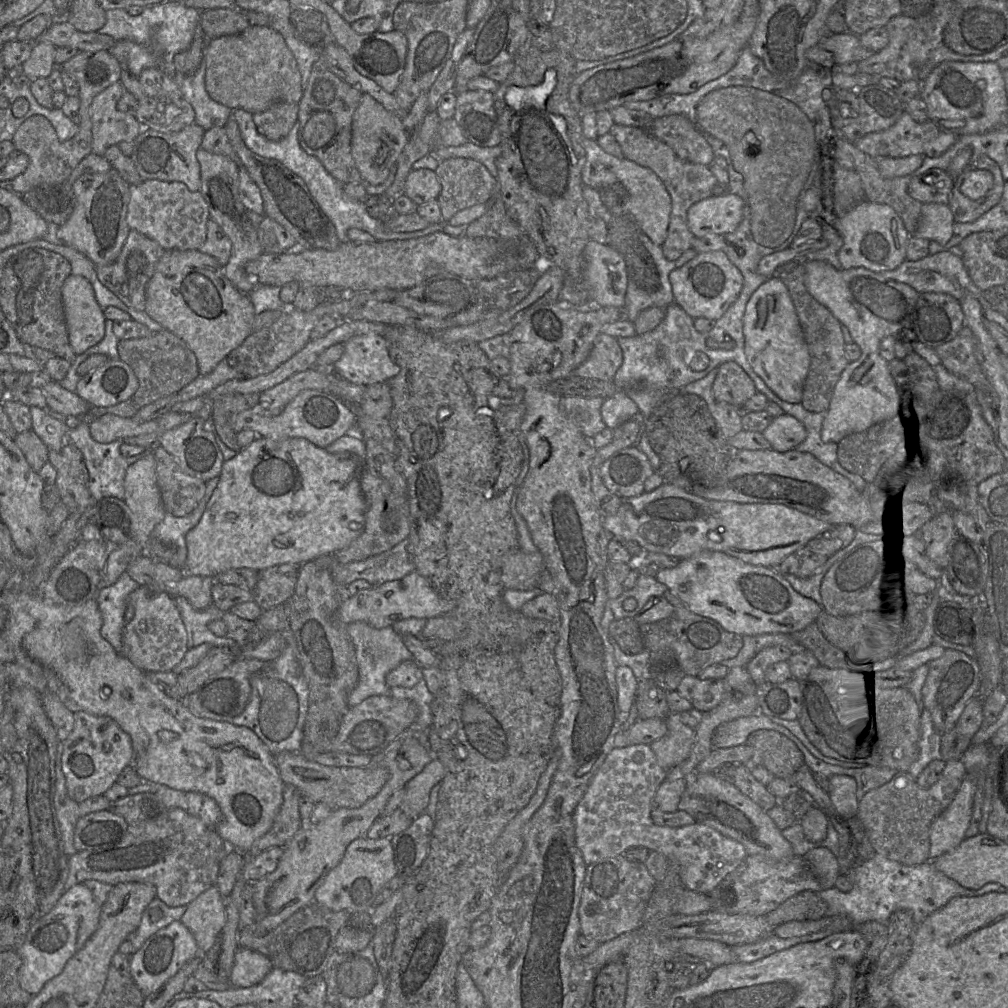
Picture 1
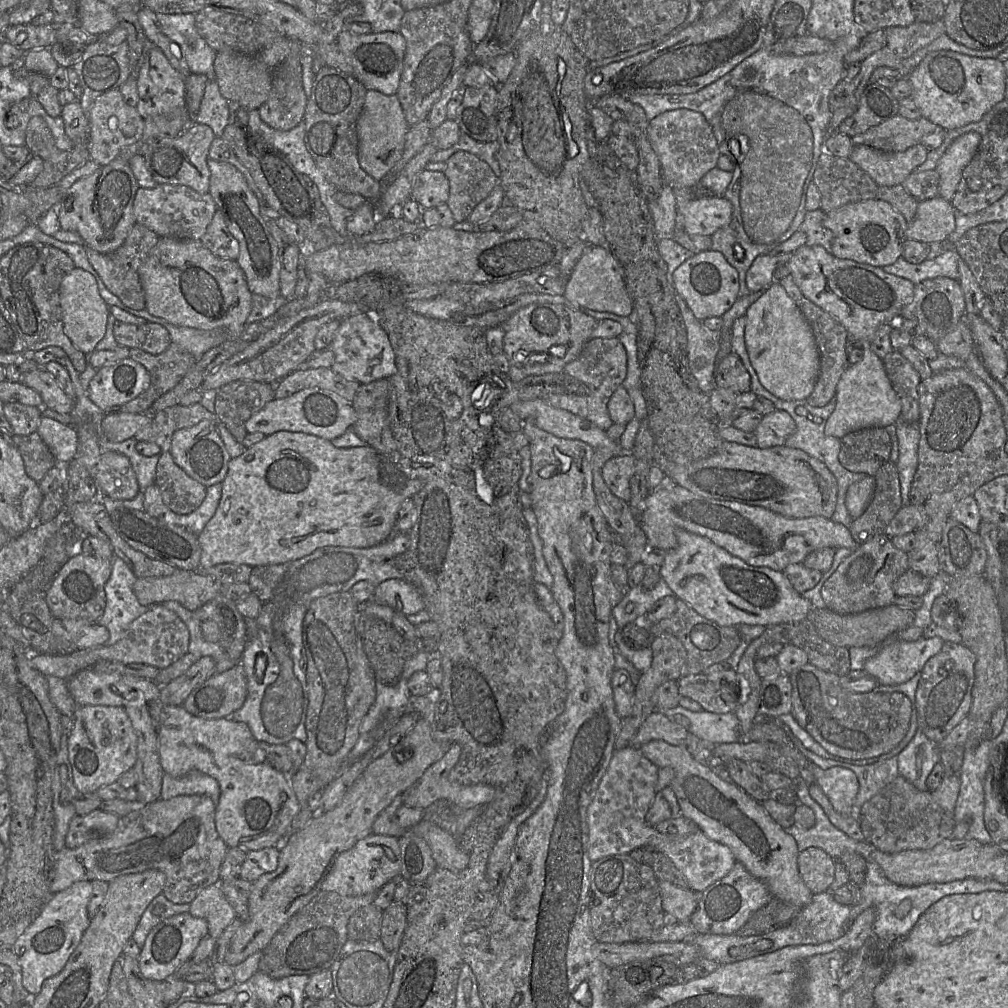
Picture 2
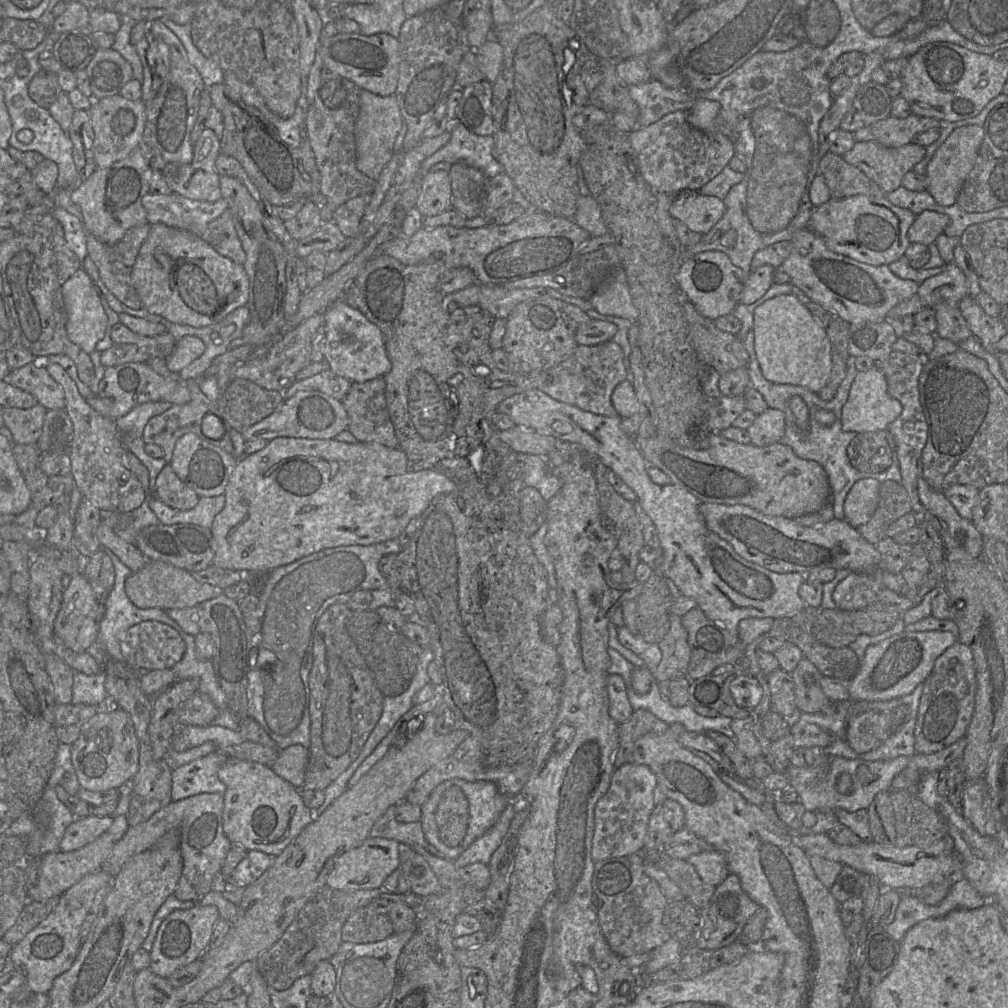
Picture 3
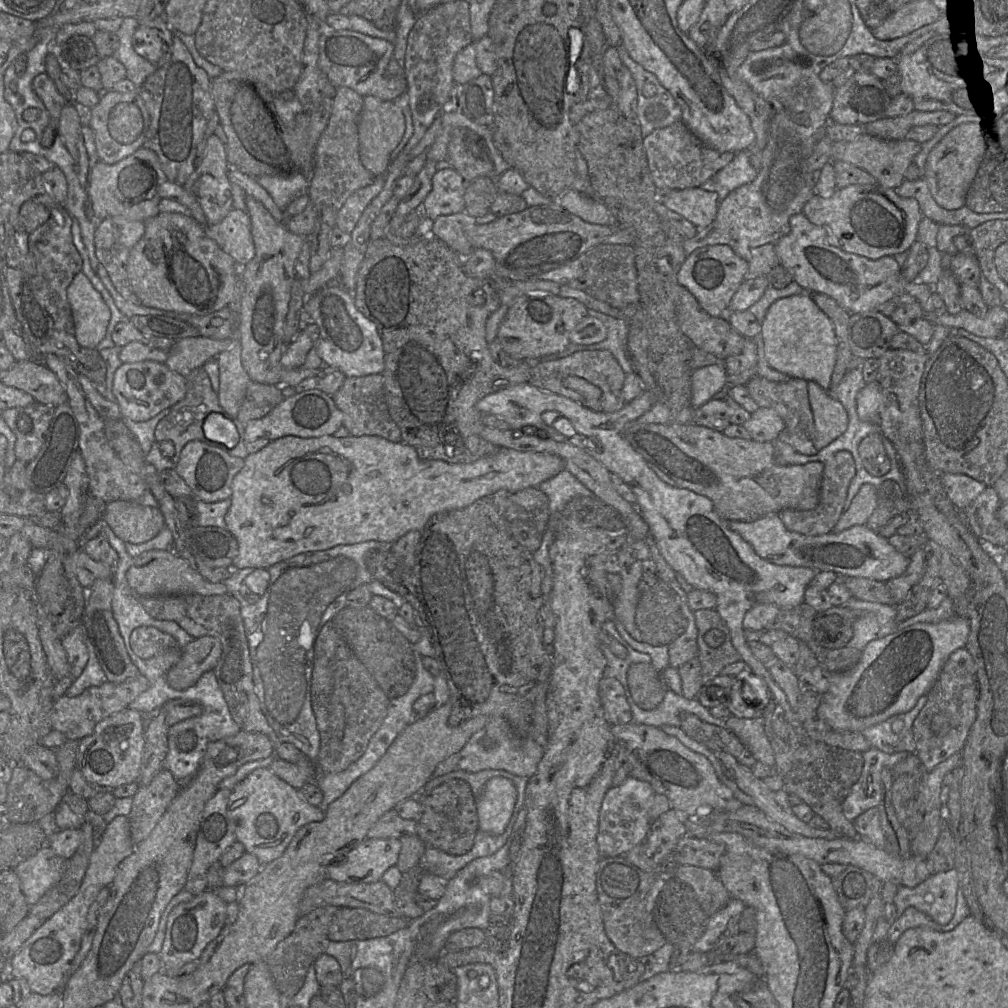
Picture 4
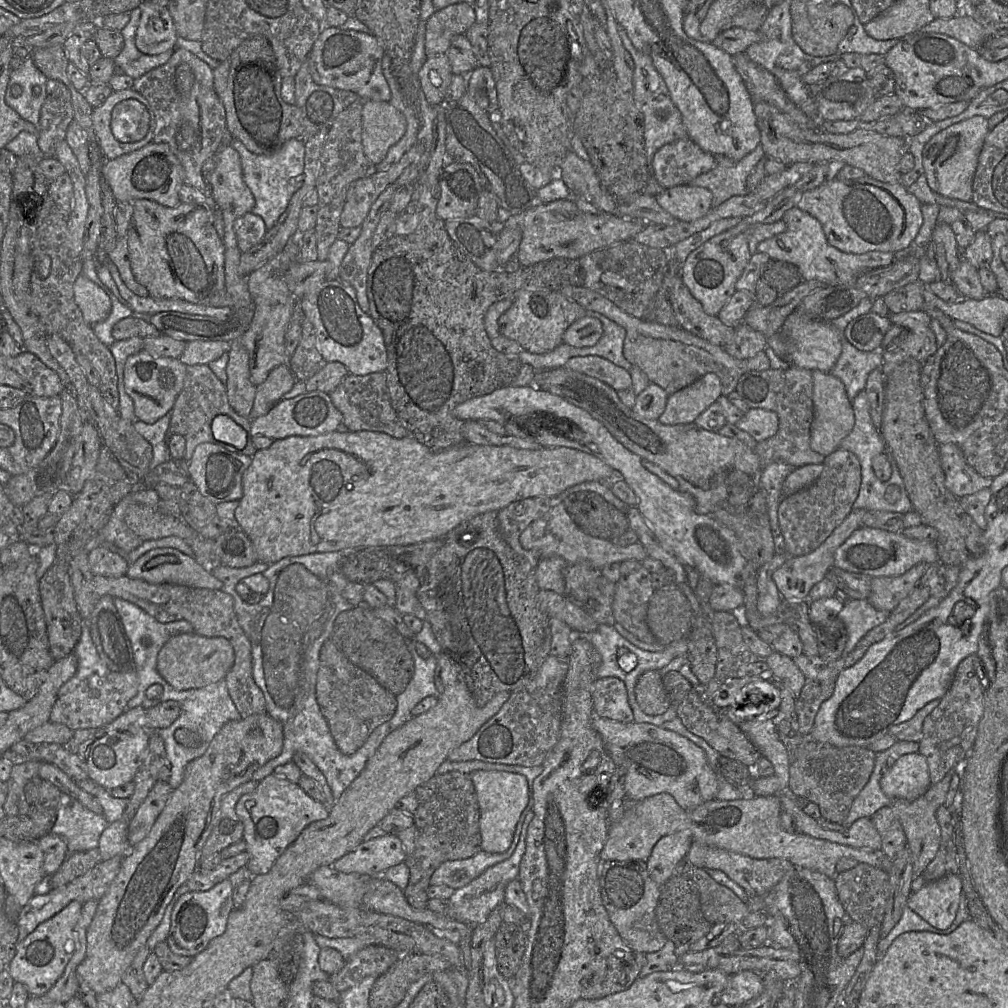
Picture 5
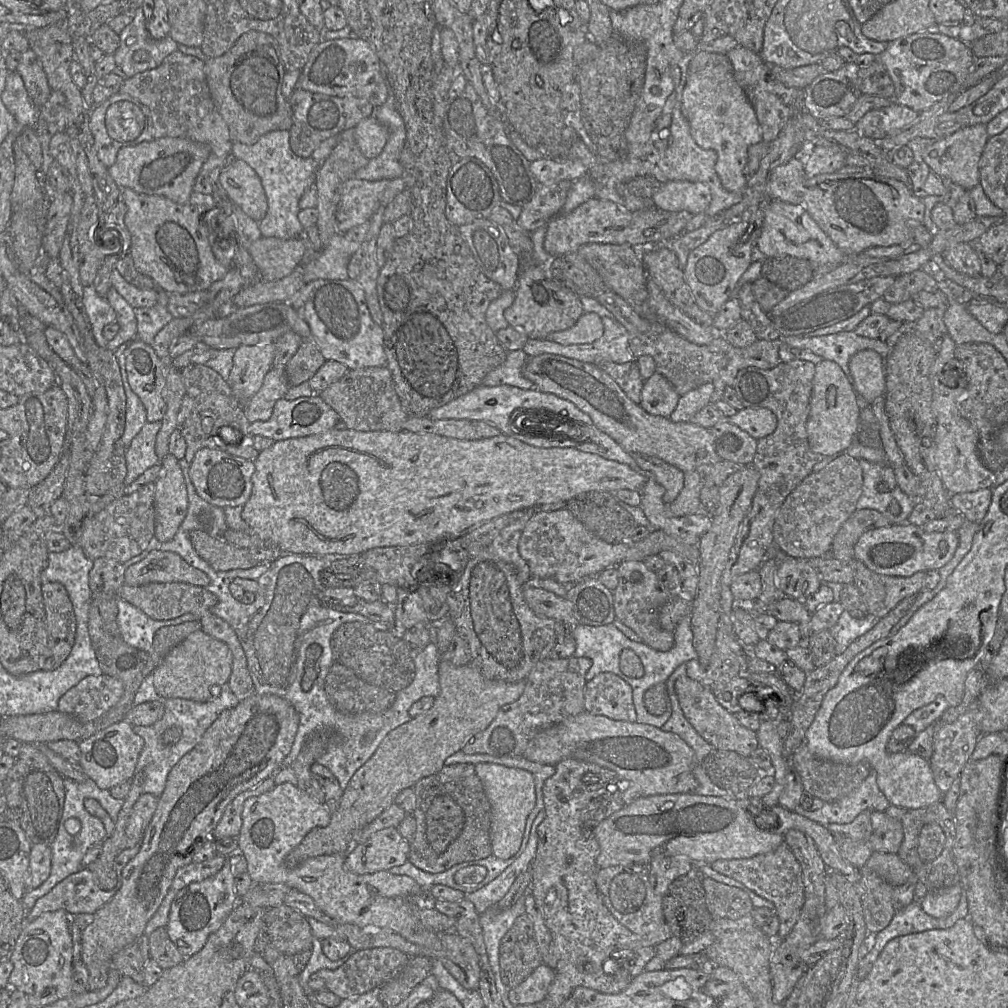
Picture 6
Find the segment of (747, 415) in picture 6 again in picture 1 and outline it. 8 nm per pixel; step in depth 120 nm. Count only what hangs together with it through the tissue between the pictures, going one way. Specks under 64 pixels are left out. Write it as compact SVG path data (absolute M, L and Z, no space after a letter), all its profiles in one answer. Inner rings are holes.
M784 413L772 418L762 435L770 443L772 450L786 452L802 443L807 432L799 420Z

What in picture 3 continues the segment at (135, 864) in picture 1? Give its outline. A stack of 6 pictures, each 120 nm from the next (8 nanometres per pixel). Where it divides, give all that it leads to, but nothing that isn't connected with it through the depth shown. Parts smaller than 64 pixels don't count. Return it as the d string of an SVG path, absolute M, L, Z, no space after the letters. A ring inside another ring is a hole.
M201 793L170 802L147 821L130 826L125 835L116 843L112 842L111 836L106 831L77 850L47 853L39 859L37 883L30 886L28 899L29 901L43 901L55 896L60 897L85 875L93 872L106 871L115 877L132 857L152 848L167 831L179 826L183 870L173 895L181 901L198 903L212 890L213 879L220 872L233 845L223 830L223 809L224 795Z

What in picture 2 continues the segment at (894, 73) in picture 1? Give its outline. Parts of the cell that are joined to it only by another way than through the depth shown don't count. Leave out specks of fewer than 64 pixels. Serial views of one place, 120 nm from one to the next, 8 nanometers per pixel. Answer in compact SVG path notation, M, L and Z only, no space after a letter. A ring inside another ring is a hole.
M943 19L934 23L915 22L909 26L891 26L884 30L885 45L879 51L873 53L861 62L861 68L855 78L850 81L850 93L844 106L832 111L829 134L837 132L840 124L857 109L861 95L865 87L870 83L870 77L873 71L881 66L886 66L896 70L900 69L903 60L911 57L921 48L927 46L932 41L945 33L945 25Z

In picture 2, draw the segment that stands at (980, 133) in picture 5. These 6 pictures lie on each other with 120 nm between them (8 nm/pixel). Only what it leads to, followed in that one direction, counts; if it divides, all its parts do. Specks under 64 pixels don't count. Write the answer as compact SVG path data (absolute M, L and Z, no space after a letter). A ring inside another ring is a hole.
M971 131L956 138L939 159L939 196L950 201L954 197L962 172L974 157L981 142L981 135Z

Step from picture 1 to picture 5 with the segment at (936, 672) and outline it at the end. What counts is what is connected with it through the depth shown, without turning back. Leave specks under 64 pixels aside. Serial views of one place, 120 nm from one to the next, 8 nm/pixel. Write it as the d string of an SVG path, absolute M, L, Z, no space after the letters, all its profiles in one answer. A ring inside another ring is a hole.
M976 654L960 662L953 682L939 705L925 718L919 753L928 763L931 784L940 782L959 762L969 756L984 714L985 683Z

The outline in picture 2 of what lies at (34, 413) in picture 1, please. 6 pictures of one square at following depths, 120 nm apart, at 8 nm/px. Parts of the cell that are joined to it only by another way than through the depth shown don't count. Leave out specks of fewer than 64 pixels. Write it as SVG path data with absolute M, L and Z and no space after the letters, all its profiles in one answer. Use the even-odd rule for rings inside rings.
M42 416L37 432L58 464L67 466L74 459L77 433L73 426Z

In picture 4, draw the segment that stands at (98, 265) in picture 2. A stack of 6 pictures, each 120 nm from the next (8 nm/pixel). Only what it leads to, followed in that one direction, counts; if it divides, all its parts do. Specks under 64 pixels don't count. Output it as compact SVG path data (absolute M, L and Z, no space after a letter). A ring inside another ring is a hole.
M115 216L98 221L94 233L95 254L99 263L106 269L115 289L135 305L141 305L141 301L128 278L127 260L131 248L144 232L144 221Z

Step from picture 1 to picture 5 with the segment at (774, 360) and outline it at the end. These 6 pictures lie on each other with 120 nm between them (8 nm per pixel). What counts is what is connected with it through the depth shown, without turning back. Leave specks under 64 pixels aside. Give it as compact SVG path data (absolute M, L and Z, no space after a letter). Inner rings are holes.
M793 311L781 332L791 346L791 364L810 371L831 373L841 351L841 331L829 321L813 320Z

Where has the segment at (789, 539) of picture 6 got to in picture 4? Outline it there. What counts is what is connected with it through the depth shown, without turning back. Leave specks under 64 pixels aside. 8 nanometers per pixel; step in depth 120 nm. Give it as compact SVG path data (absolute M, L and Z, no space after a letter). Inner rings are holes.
M842 450L831 456L824 463L824 472L822 474L817 506L812 510L784 509L777 513L786 529L807 536L830 533L844 512L849 485L855 474L856 465L850 452Z

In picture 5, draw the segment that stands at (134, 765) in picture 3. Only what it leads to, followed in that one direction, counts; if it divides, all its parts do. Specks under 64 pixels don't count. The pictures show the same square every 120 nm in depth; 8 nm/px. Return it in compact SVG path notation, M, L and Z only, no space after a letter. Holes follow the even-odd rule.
M135 707L125 710L109 724L98 728L95 734L80 744L77 755L85 764L88 778L107 790L133 782L149 745L149 731L143 727L145 709Z

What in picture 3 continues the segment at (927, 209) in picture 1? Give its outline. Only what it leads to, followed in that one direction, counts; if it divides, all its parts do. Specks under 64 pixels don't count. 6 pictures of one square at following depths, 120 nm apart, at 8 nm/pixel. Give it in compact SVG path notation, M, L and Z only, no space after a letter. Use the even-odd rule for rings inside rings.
M925 210L916 215L915 220L908 229L910 243L929 245L935 243L938 236L944 233L949 223L949 217L932 210Z

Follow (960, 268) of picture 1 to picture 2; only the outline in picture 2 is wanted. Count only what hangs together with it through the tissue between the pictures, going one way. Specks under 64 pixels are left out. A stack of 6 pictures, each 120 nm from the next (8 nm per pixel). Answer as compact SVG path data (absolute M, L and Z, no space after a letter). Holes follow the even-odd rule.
M955 249L946 250L933 260L926 259L920 264L911 264L902 256L891 265L883 267L888 274L911 281L915 286L928 279L947 277L958 280L960 256Z

